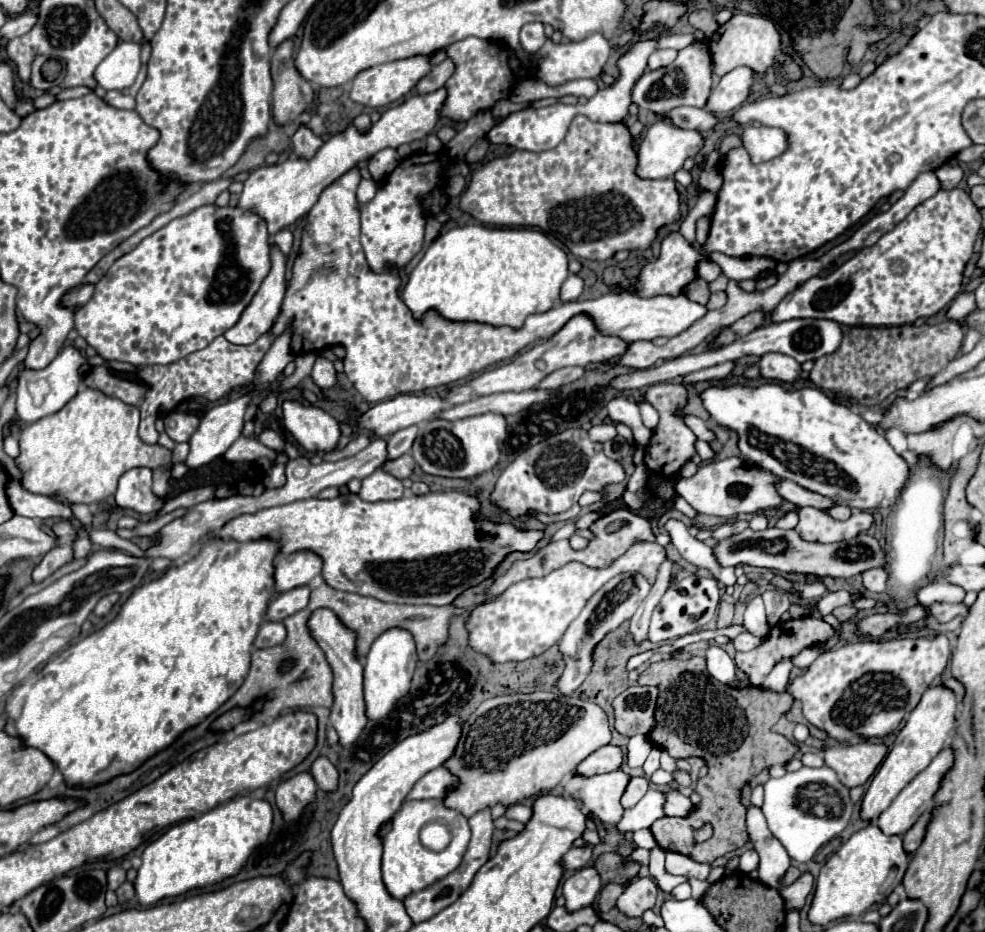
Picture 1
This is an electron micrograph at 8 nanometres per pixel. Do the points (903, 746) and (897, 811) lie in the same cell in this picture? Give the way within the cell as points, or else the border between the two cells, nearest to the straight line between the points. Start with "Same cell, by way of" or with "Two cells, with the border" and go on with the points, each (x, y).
Two cells, with the border (876, 822), (880, 814), (892, 804), (894, 798), (922, 770), (925, 770), (932, 763), (932, 760), (945, 748), (945, 745), (949, 744)

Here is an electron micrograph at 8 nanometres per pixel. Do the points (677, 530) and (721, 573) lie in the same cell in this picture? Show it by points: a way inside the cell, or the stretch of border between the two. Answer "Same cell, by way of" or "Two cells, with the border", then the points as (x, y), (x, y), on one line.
Same cell, by way of (698, 551)

